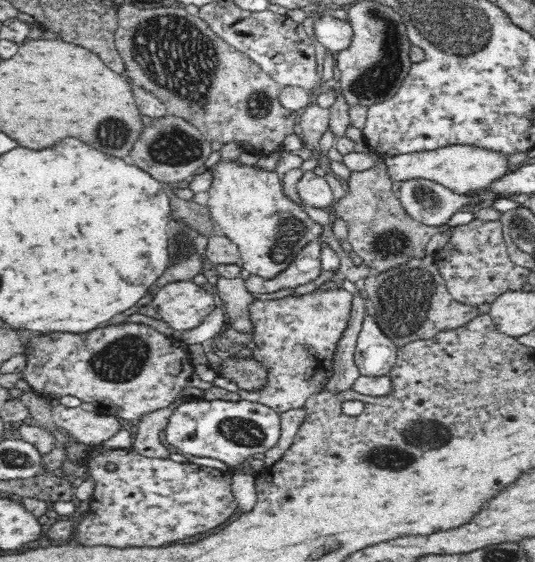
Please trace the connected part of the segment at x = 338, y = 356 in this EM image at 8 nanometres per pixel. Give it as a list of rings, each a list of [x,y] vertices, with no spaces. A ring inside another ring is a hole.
[[[364,293],[353,295],[347,327],[336,342],[334,354],[334,374],[326,384],[331,392],[342,392],[351,388],[361,376],[358,366],[354,361],[355,346],[364,322],[365,305]]]

